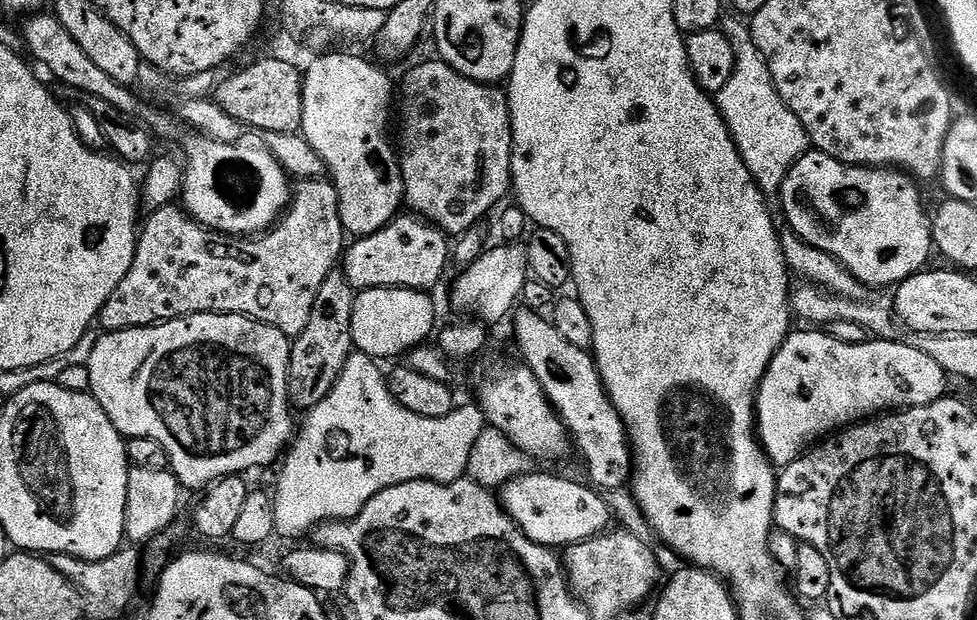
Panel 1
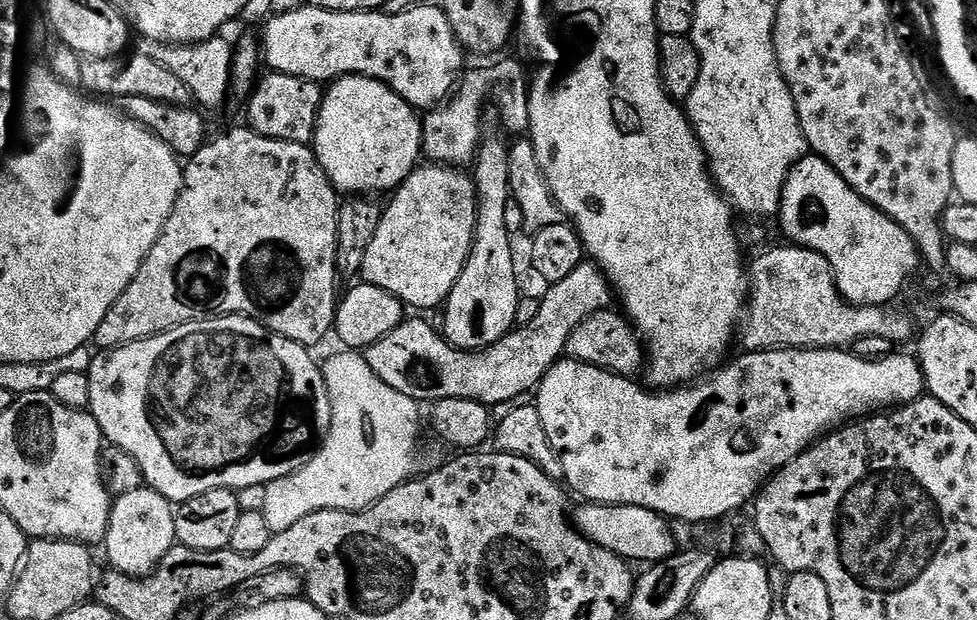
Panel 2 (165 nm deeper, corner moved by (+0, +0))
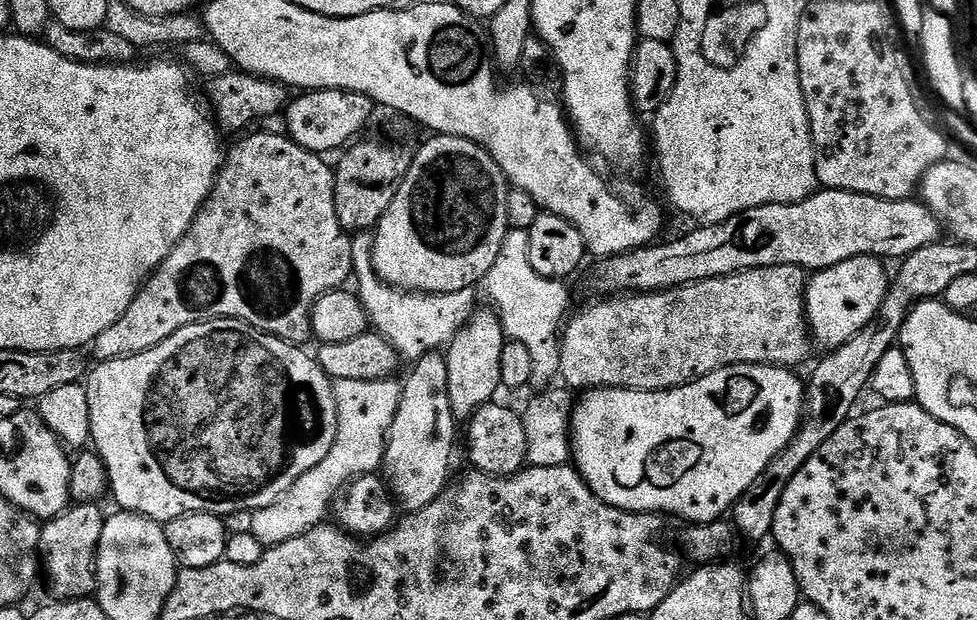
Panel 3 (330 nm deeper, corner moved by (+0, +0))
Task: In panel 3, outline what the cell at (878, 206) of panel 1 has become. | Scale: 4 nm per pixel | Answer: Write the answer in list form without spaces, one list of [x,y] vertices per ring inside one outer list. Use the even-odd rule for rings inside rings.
[[[859,256],[846,262],[838,262],[838,266],[825,268],[823,272],[817,272],[809,279],[808,289],[804,291],[804,305],[808,311],[810,335],[819,347],[821,344],[824,350],[841,348],[843,344],[850,342],[850,338],[854,338],[854,334],[858,334],[858,330],[862,330],[862,326],[866,326],[866,322],[870,322],[870,318],[874,318],[874,314],[878,314],[890,287],[890,272],[888,276],[884,267],[886,264],[883,259]]]

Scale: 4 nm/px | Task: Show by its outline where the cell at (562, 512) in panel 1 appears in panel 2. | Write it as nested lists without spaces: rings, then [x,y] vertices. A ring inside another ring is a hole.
[[[584,502],[581,505],[581,508],[577,512],[575,509],[574,512],[575,531],[588,540],[593,540],[598,546],[610,550],[614,555],[622,557],[623,560],[629,562],[645,560],[643,563],[651,566],[676,555],[678,545],[676,545],[676,536],[672,533],[673,525],[659,512],[633,504]]]

